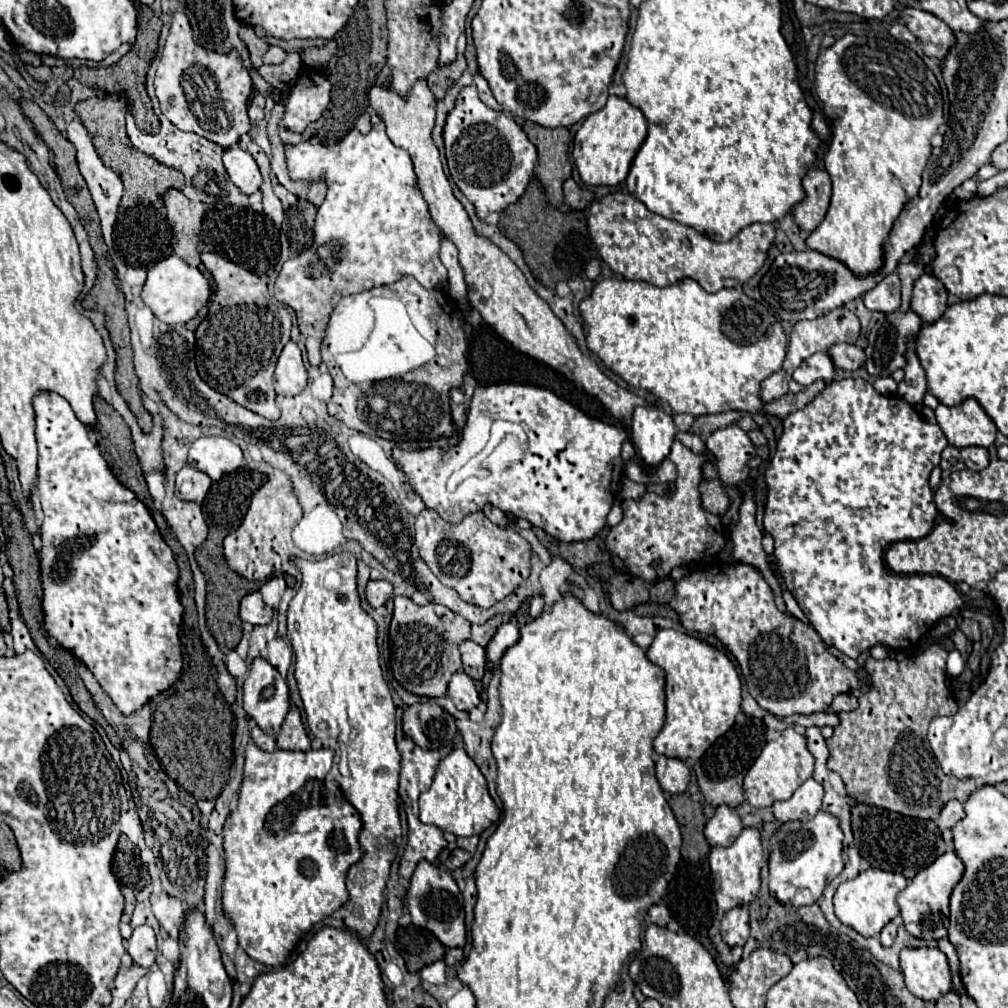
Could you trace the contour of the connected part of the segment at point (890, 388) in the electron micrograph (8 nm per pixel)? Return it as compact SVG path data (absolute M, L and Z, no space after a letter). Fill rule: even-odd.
M888 376L888 378L878 378L876 382L874 382L874 388L882 394L882 396L892 396L892 394L896 394L896 382Z

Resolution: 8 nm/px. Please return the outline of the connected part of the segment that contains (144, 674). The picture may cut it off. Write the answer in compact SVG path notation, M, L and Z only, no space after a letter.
M40 392L32 400L34 414L36 414L36 442L38 442L38 490L40 490L40 504L44 512L44 522L40 526L42 550L40 550L40 580L42 580L42 610L44 610L44 628L48 636L52 636L64 650L68 650L74 658L78 658L98 680L102 690L112 698L118 710L128 716L148 704L150 698L158 696L160 692L168 690L182 672L182 648L180 648L180 622L182 622L182 604L178 598L178 566L174 560L172 550L164 542L154 518L150 516L148 508L136 498L132 490L128 490L120 480L114 476L110 464L100 454L98 446L92 440L92 434L86 424L82 424L70 404L56 392Z

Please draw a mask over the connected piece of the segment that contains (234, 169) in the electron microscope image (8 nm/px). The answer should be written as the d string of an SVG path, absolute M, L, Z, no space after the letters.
M238 144L224 150L224 168L230 180L248 196L254 194L262 184L262 174L258 170L258 164L248 152L240 150Z

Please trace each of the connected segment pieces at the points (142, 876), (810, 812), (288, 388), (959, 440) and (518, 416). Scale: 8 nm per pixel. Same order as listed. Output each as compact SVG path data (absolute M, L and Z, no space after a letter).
M122 834L118 840L114 860L112 860L112 870L120 884L130 886L134 890L142 890L144 886L150 884L148 868L140 860L140 850L136 844L128 840L126 834Z
M808 778L788 800L780 800L772 804L774 818L780 822L790 822L790 820L810 820L816 816L816 812L822 806L822 786L814 782L814 778Z
M288 342L278 358L274 380L276 380L276 394L282 396L296 396L306 386L306 368L302 362L302 352L296 342Z
M968 398L958 406L940 404L936 408L936 418L948 442L958 450L968 446L988 448L998 434L996 424L974 398Z
M500 384L500 386L476 386L472 402L470 402L470 410L466 414L466 424L462 430L462 440L456 442L452 448L448 450L438 450L438 448L426 448L426 450L402 450L402 448L392 448L392 456L398 464L398 468L404 472L406 476L406 484L412 486L412 490L422 498L422 502L426 504L426 508L436 510L446 522L460 522L466 514L478 512L482 510L486 504L492 504L500 510L504 510L506 514L512 514L516 518L524 518L528 522L532 522L534 526L542 528L546 534L550 534L552 538L560 540L560 542L580 542L580 540L590 540L594 538L604 526L606 526L606 516L612 508L618 484L624 476L624 460L620 458L620 448L622 442L628 438L628 432L620 426L612 426L594 418L588 418L586 414L582 414L578 408L574 408L572 404L568 404L566 400L558 398L552 390L546 388L538 388L538 386L530 386L530 384Z

